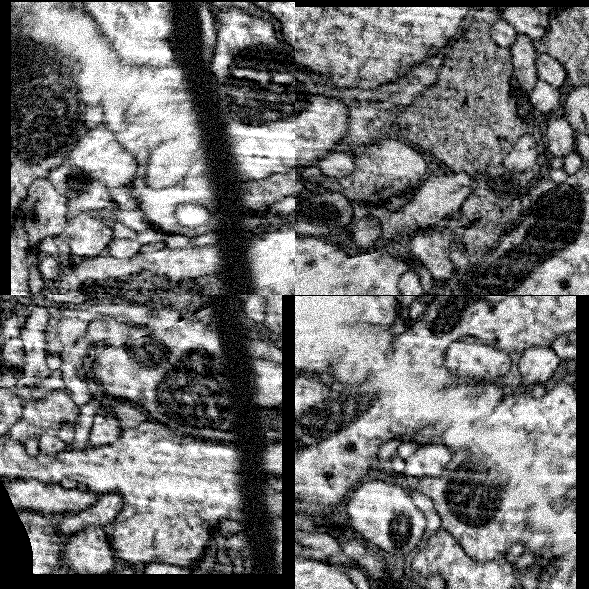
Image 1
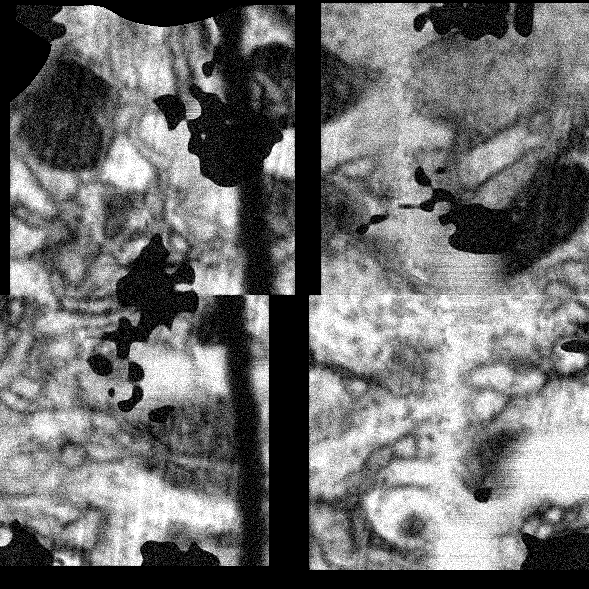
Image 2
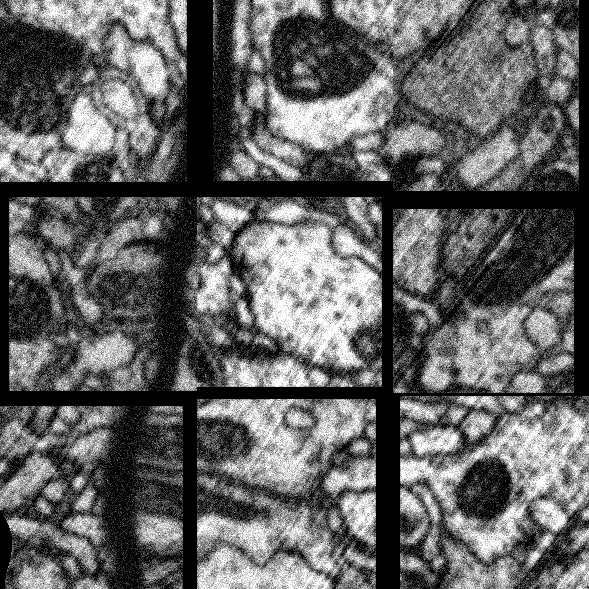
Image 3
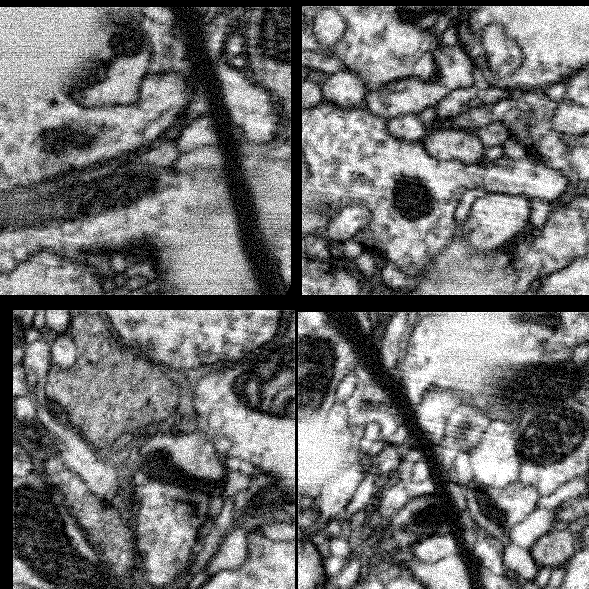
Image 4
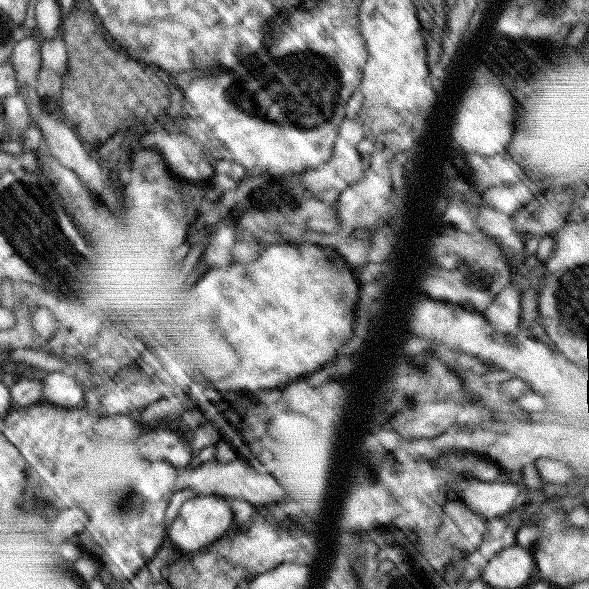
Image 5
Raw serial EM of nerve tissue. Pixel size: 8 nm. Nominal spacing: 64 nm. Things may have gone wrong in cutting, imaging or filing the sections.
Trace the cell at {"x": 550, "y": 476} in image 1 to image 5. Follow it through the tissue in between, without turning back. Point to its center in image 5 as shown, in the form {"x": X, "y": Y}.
{"x": 126, "y": 501}

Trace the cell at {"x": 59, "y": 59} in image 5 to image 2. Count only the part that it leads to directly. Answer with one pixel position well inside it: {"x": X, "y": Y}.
{"x": 542, "y": 15}

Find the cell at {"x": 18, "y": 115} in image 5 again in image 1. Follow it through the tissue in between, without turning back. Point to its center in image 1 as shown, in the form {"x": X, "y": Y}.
{"x": 545, "y": 98}

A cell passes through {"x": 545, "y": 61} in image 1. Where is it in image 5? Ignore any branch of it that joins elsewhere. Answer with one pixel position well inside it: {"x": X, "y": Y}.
{"x": 3, "y": 84}

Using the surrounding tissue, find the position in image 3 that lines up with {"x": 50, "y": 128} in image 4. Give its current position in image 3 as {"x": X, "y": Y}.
{"x": 228, "y": 429}

